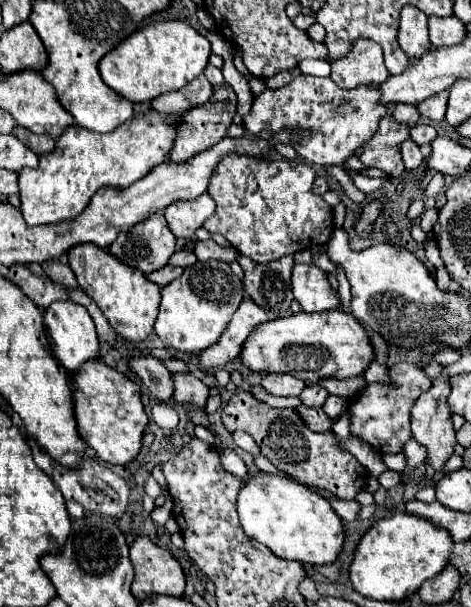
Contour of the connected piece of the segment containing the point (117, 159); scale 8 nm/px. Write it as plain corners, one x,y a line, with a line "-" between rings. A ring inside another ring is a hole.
150,111
136,113
134,119
110,133
94,133
78,125
68,127
62,137
56,139
56,149
48,155
40,155
36,169
24,167
20,171
20,213
24,221
32,227
72,219
86,209
100,187
124,189
146,177
156,165
166,161
180,119
180,113
164,115

